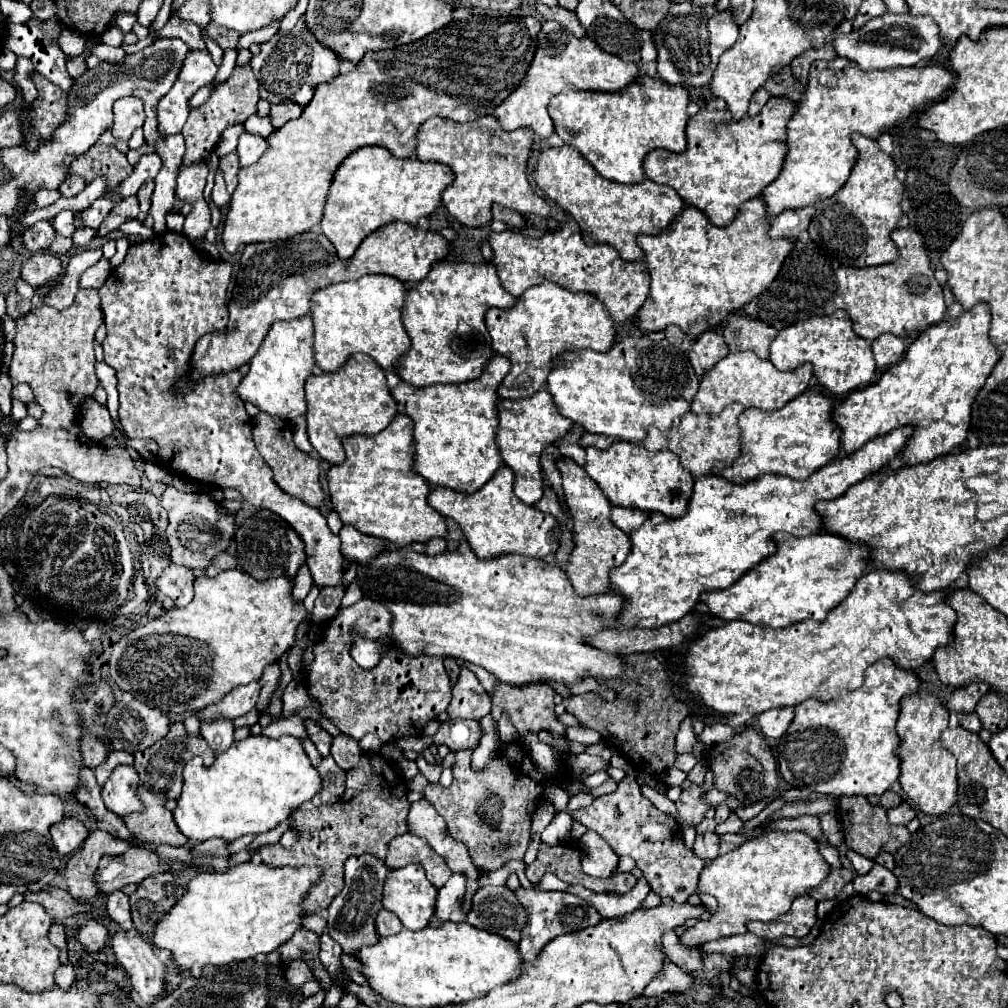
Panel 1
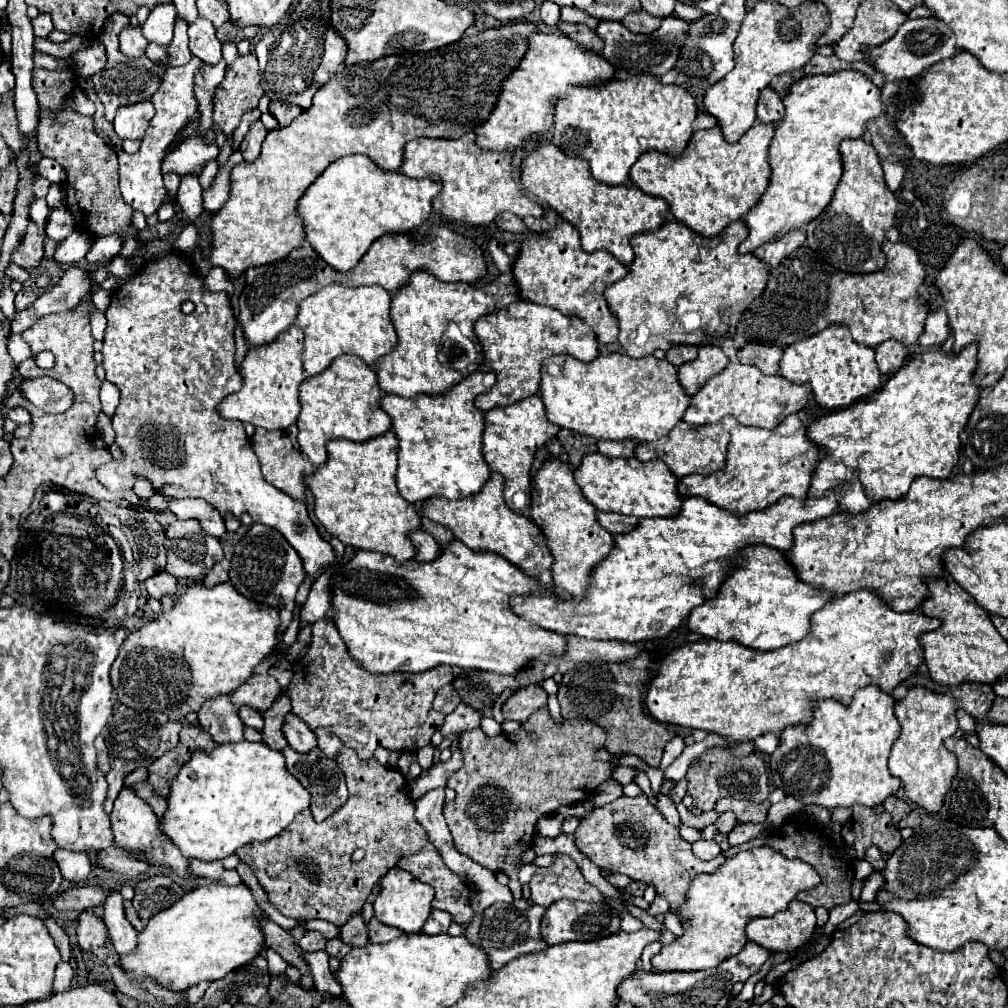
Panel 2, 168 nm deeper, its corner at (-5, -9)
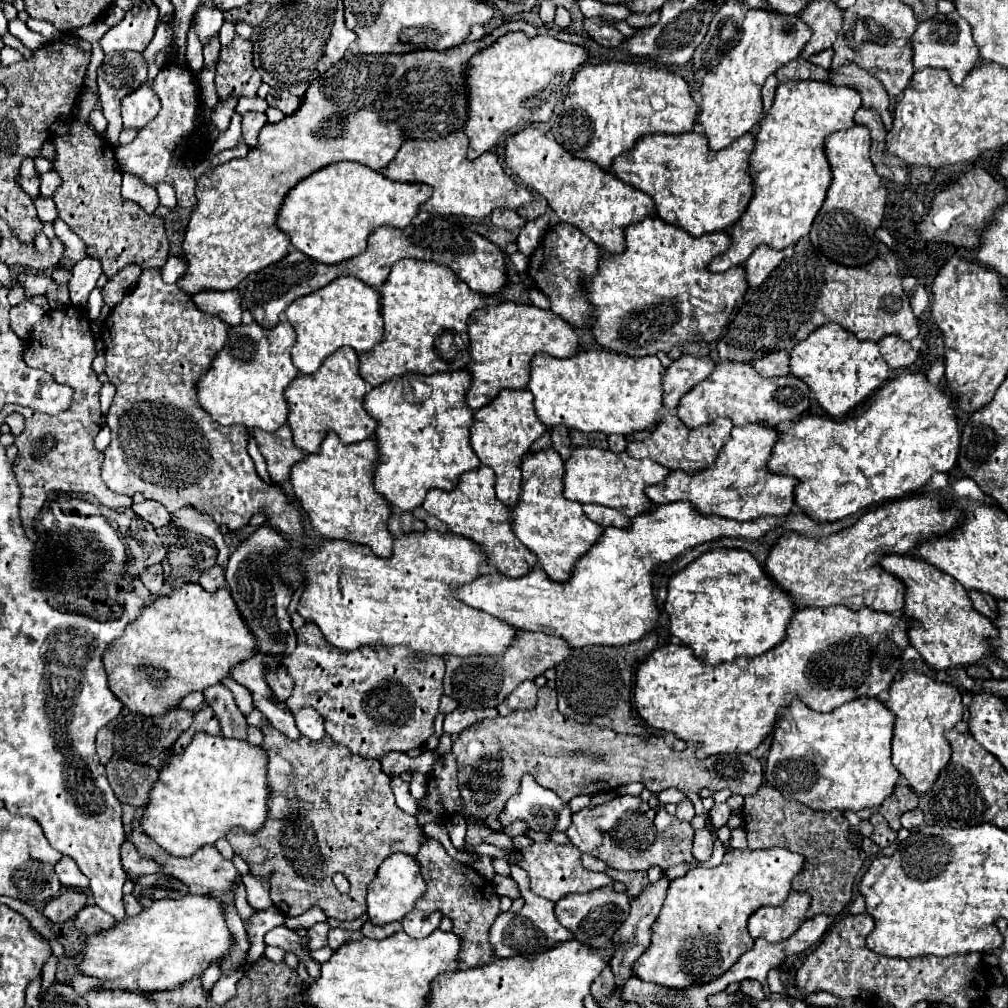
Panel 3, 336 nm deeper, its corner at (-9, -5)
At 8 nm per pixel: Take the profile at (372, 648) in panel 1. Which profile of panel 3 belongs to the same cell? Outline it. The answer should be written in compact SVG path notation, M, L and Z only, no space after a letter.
M423 530L413 532L403 538L395 538L393 556L377 558L369 546L345 542L345 540L327 540L313 548L305 564L307 588L301 594L297 612L315 622L325 634L327 642L341 650L357 650L361 646L407 646L417 656L481 656L481 654L505 654L509 646L513 646L513 638L519 630L513 630L507 622L485 614L483 610L465 606L459 598L455 598L455 590L467 582L477 580L481 576L481 564L487 562L487 554L479 544L467 540L465 536L455 536L453 532L435 532Z

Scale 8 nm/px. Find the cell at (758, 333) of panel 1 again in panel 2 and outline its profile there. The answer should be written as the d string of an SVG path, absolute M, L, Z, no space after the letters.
M747 344L743 350L739 350L739 362L757 366L763 374L773 376L779 372L779 360L783 356L783 350L779 346L761 346L761 344Z

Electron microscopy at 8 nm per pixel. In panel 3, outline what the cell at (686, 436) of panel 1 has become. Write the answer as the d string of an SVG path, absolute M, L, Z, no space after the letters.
M663 414L657 428L645 440L639 440L645 444L645 450L647 450L647 454L643 458L653 458L655 462L667 466L669 470L683 470L687 474L705 470L717 460L719 450L725 446L734 427L728 418L719 418L714 423L699 426L699 428L687 428L677 416L665 418L665 414Z

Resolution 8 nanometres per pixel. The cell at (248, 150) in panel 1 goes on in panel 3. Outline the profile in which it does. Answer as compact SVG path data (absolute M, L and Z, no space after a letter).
M247 112L243 116L243 140L247 142L249 148L257 146L259 142L259 132L267 124L267 116L259 112Z

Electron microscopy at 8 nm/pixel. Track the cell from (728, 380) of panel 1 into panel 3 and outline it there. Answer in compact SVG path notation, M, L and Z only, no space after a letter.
M719 362L715 370L705 378L701 384L697 384L693 390L689 390L679 406L677 414L683 420L685 426L697 428L703 424L709 424L717 418L731 418L735 426L759 422L767 426L779 426L781 422L795 420L809 408L809 388L805 382L801 382L795 376L783 376L783 378L763 378L755 372L751 364L739 364L739 362Z

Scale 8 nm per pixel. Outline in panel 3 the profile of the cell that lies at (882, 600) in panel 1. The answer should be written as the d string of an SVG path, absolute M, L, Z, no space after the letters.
M837 604L827 608L797 610L793 622L789 624L789 636L785 636L785 642L777 644L765 654L753 658L735 658L733 662L723 662L721 666L709 666L697 658L689 646L667 644L657 648L637 668L637 712L647 726L673 732L685 742L703 744L697 750L697 758L727 752L751 752L773 732L777 716L785 712L785 706L789 706L793 696L799 696L813 710L833 712L849 700L861 696L879 696L881 692L889 690L889 684L893 684L901 668L903 650L909 646L909 626L911 622L903 614L893 616L867 606L861 610L849 610L847 606Z

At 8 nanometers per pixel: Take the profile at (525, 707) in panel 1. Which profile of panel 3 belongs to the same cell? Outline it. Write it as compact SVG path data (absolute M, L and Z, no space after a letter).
M531 680L521 682L521 684L503 700L503 704L497 706L499 714L501 714L501 716L507 716L507 714L511 714L513 710L523 710L523 708L529 710L529 708L533 708L533 706L537 704L537 692L539 692L539 686L537 686L535 682L531 682Z

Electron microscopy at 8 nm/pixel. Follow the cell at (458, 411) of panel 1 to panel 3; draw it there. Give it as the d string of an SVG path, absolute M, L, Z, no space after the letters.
M467 370L439 372L425 376L425 382L431 386L431 394L423 402L403 398L405 392L413 396L413 390L401 378L393 378L365 396L365 410L379 422L377 442L381 464L375 472L375 486L379 494L403 510L421 506L431 488L453 490L461 474L481 466L481 460L469 446L473 410L467 406L465 396L473 382L471 374Z

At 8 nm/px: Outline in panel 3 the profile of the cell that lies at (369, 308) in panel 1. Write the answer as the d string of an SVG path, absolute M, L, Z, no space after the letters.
M341 276L331 284L297 298L285 312L297 332L297 342L291 348L293 364L303 372L315 372L321 362L341 346L351 346L357 354L369 352L383 338L383 316L379 292L355 276Z

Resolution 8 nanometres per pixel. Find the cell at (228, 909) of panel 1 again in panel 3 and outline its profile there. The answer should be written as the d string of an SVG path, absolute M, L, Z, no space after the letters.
M185 894L179 900L157 900L139 916L87 938L79 968L83 974L101 978L103 988L145 994L163 992L201 976L211 962L221 962L233 948L233 942L221 902L211 896Z

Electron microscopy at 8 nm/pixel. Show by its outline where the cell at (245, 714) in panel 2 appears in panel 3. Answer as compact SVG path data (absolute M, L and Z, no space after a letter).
M225 678L223 684L233 692L233 698L235 698L235 702L237 702L237 706L239 706L239 710L241 710L243 714L249 714L249 712L255 710L255 706L253 706L253 696L249 694L249 690L245 690L245 686L237 684L233 678Z

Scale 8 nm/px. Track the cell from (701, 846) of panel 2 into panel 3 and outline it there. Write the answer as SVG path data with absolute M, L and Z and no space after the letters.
M701 828L695 832L695 840L693 840L693 856L699 860L699 862L707 862L711 858L711 852L713 852L713 836L707 828Z

